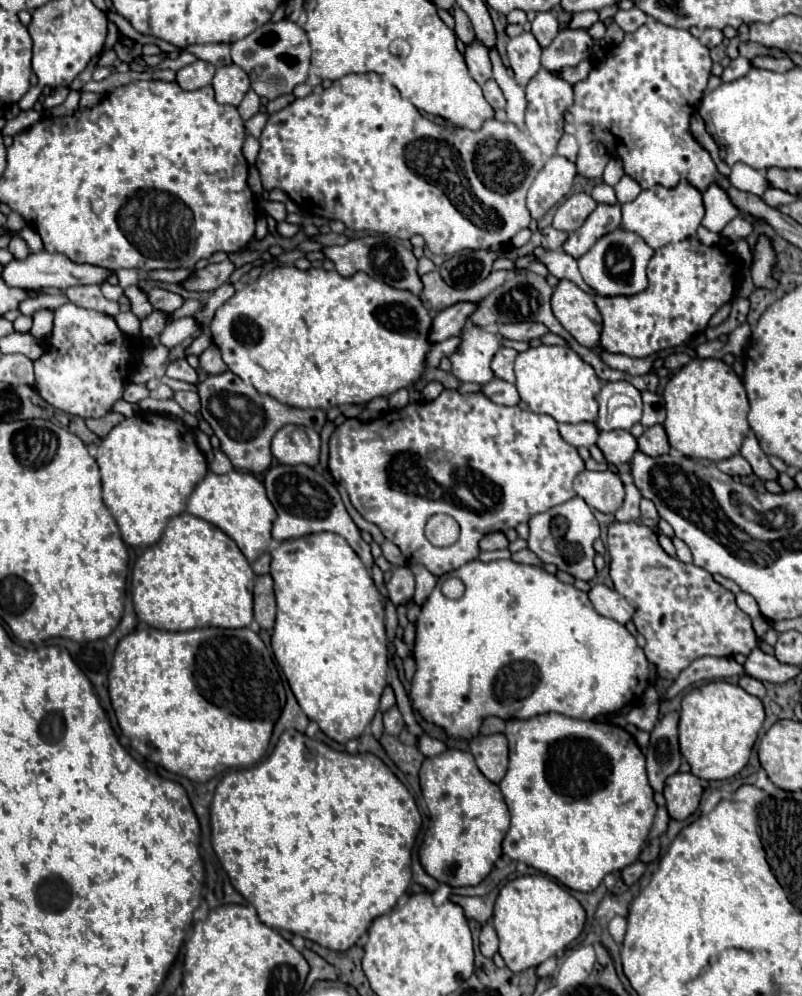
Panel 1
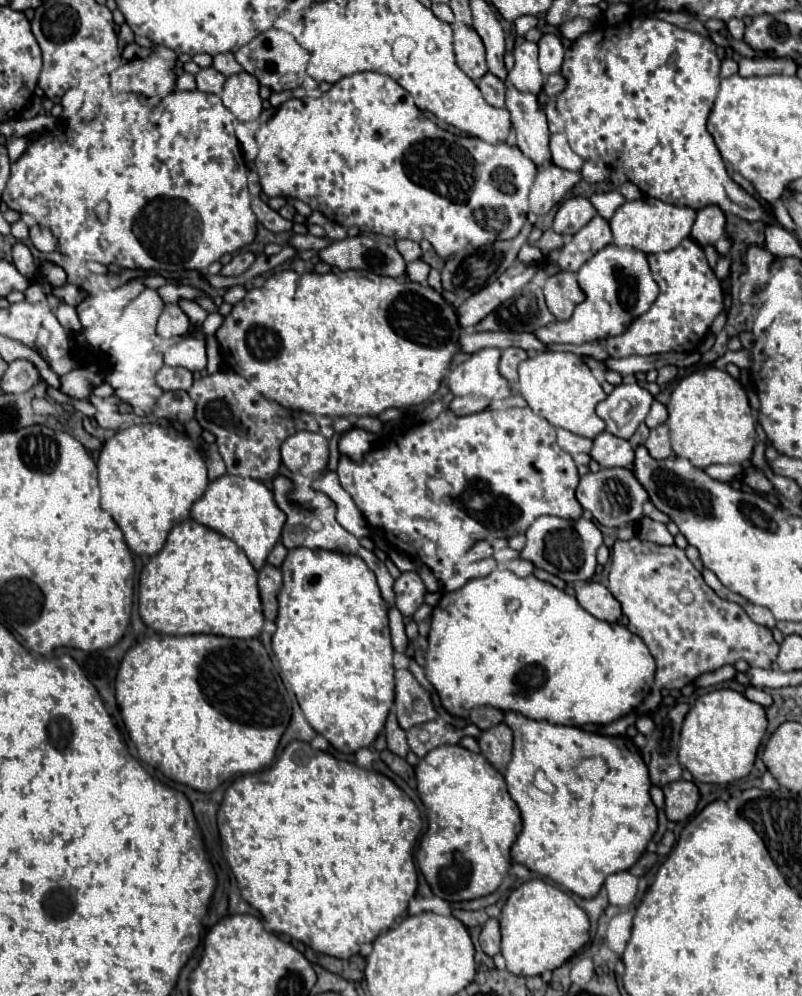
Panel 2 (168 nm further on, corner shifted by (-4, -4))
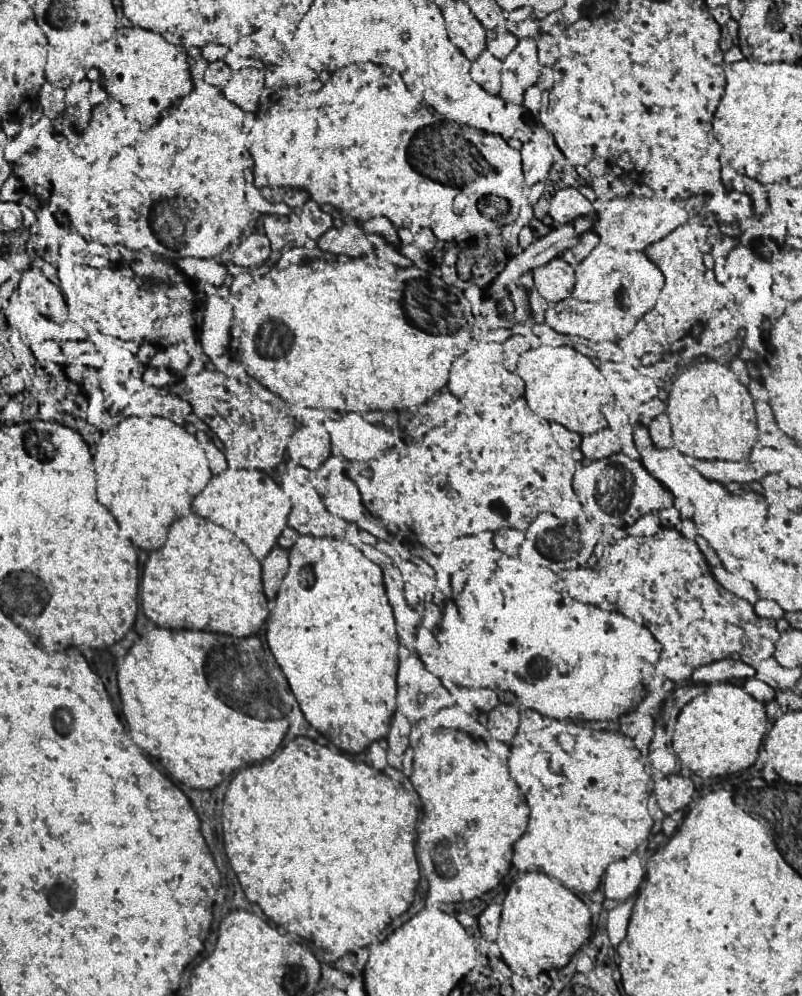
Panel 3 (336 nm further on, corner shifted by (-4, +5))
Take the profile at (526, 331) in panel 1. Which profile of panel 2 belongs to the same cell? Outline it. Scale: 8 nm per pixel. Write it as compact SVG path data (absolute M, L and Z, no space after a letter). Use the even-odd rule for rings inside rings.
M616 244L604 246L596 252L578 272L578 284L586 294L586 300L576 306L574 314L566 322L552 322L534 332L544 344L584 344L604 340L606 336L620 334L628 324L644 314L658 296L658 284L652 278L648 258L640 250L618 248Z

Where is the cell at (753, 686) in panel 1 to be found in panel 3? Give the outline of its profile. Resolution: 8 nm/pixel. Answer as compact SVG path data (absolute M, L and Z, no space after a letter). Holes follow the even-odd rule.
M750 679L750 681L746 681L744 691L750 693L754 699L758 699L758 701L762 701L762 703L774 699L774 689L772 689L768 683L760 681L760 679Z

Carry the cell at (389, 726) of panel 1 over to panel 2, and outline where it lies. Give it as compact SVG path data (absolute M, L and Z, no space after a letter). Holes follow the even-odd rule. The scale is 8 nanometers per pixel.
M408 670L396 672L396 691L392 710L402 730L428 720L436 720L430 694L414 680Z

